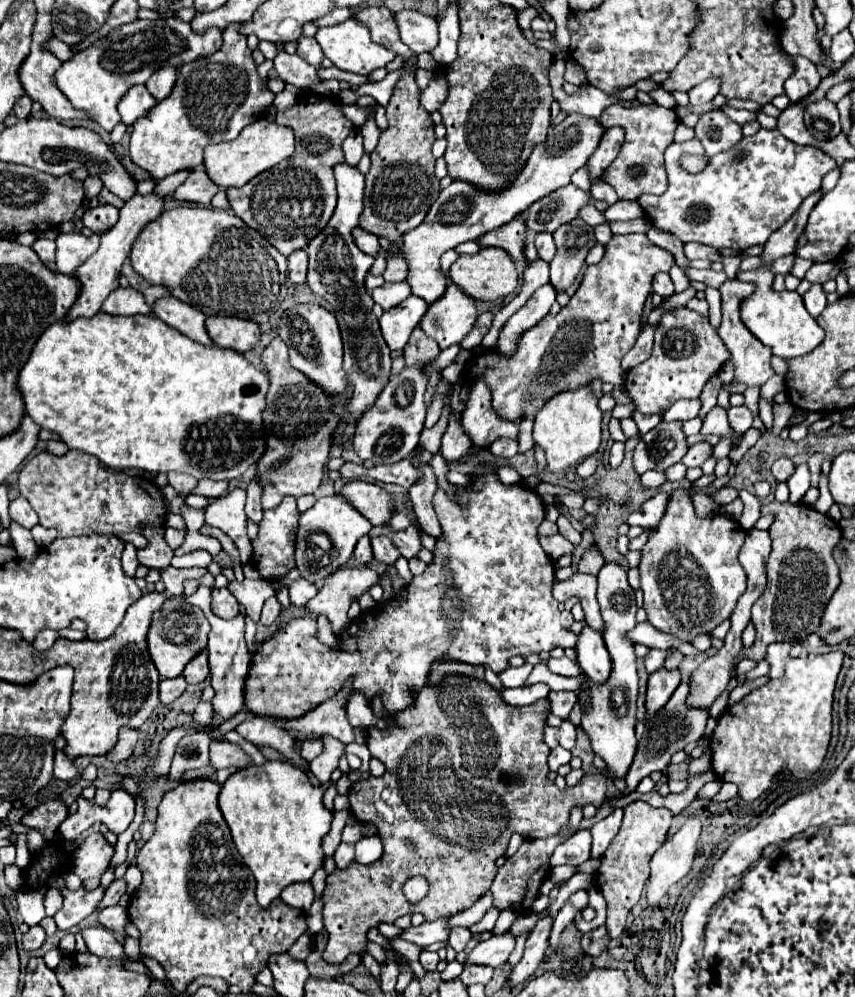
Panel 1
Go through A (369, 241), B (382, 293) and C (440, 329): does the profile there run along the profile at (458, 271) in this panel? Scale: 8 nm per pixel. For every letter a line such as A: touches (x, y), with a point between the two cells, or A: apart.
A: apart
B: apart
C: touches (456, 283)

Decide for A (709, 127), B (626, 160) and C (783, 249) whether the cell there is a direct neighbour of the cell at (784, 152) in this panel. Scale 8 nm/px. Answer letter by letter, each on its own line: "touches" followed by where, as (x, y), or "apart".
A: touches (726, 148)
B: touches (666, 175)
C: touches (792, 214)

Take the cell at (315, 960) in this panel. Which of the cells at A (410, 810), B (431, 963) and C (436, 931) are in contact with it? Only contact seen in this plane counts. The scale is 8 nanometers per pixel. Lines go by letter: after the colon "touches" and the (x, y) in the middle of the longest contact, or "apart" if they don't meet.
A: touches (334, 962)
B: apart
C: apart

